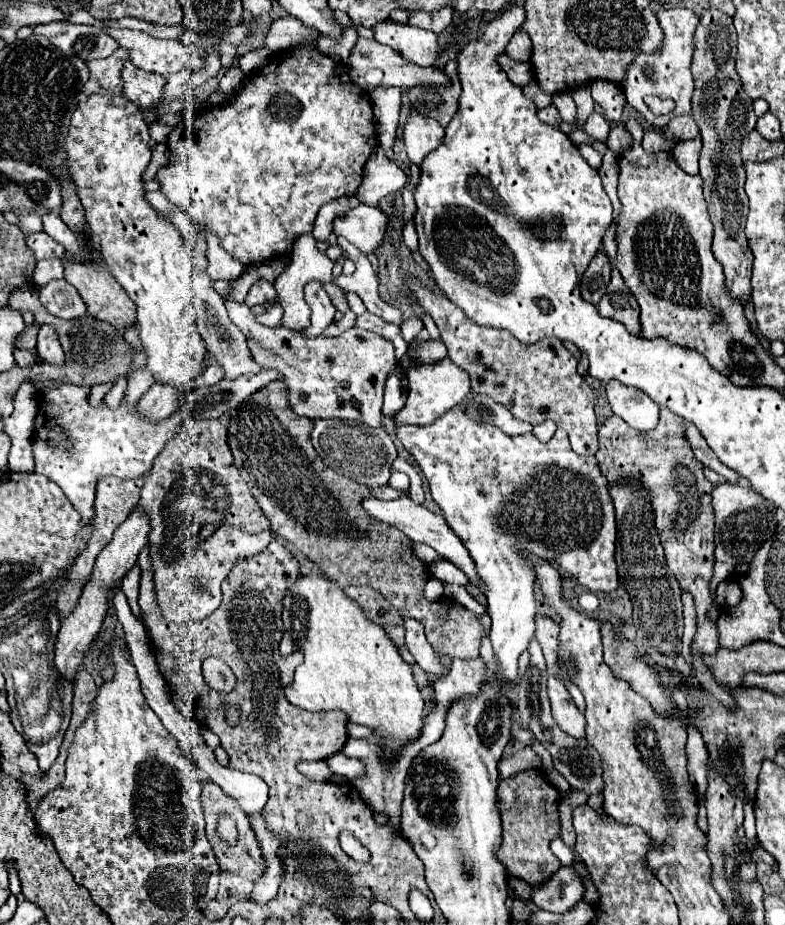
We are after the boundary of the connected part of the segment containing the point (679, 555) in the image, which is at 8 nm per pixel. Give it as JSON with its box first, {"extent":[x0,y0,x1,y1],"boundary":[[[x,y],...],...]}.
{"extent":[597,409,735,707],"boundary":[[[661,409],[659,425],[651,431],[635,431],[617,415],[603,421],[599,427],[599,451],[597,461],[603,475],[609,479],[609,487],[619,479],[633,479],[643,489],[649,491],[651,507],[655,513],[655,527],[665,549],[667,567],[679,579],[681,591],[693,595],[697,611],[697,633],[691,641],[691,667],[699,681],[699,687],[707,695],[715,697],[727,707],[735,707],[731,689],[717,683],[711,675],[711,669],[703,657],[713,657],[719,651],[719,631],[717,625],[707,617],[713,607],[713,597],[709,591],[713,565],[715,565],[714,528],[715,517],[711,509],[711,489],[713,485],[703,475],[703,463],[699,463],[691,451],[691,445],[685,437],[685,419],[679,415]]]}

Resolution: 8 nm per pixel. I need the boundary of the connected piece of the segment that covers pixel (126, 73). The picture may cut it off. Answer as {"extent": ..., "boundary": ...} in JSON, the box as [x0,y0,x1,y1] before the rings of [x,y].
{"extent":[121,61,167,109],"boundary":[[[127,61],[127,67],[123,67],[121,93],[143,109],[159,107],[165,101],[165,93],[163,93],[165,85],[167,85],[165,77],[139,71],[139,67],[135,67],[131,61]]]}

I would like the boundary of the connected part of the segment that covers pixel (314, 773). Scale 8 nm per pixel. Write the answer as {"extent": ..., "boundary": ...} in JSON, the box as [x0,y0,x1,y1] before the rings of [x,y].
{"extent":[299,761,331,781],"boundary":[[[302,761],[299,763],[299,771],[303,775],[307,775],[307,779],[315,779],[315,781],[329,781],[331,779],[331,773],[323,761]]]}

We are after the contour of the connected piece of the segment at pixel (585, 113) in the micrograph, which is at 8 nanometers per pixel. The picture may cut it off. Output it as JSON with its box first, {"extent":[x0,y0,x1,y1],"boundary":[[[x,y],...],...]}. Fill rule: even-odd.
{"extent":[575,85,593,127],"boundary":[[[579,85],[575,87],[575,103],[577,103],[577,125],[581,127],[583,121],[589,117],[589,113],[593,111],[593,99],[589,93],[589,85]]]}

